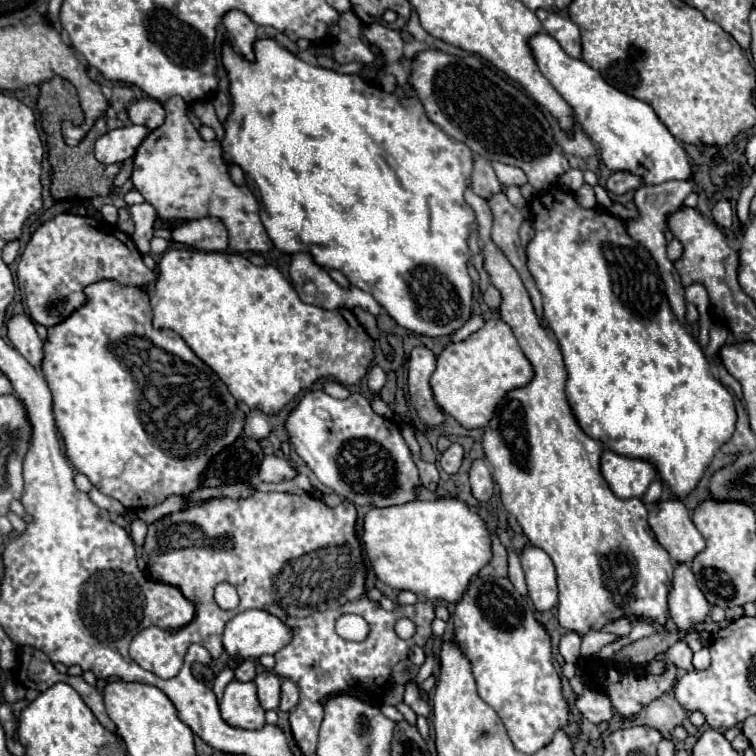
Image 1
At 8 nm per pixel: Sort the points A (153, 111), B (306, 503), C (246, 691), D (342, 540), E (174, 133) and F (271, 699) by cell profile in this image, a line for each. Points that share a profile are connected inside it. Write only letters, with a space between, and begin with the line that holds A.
A
B D
C
E
F

